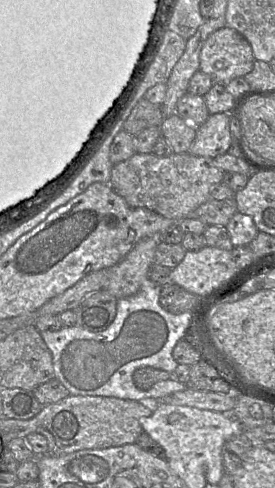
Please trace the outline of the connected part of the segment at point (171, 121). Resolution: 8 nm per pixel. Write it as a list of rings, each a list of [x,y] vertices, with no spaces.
[[[176,113],[166,116],[159,130],[162,137],[168,141],[174,154],[189,153],[197,132],[196,127]]]

